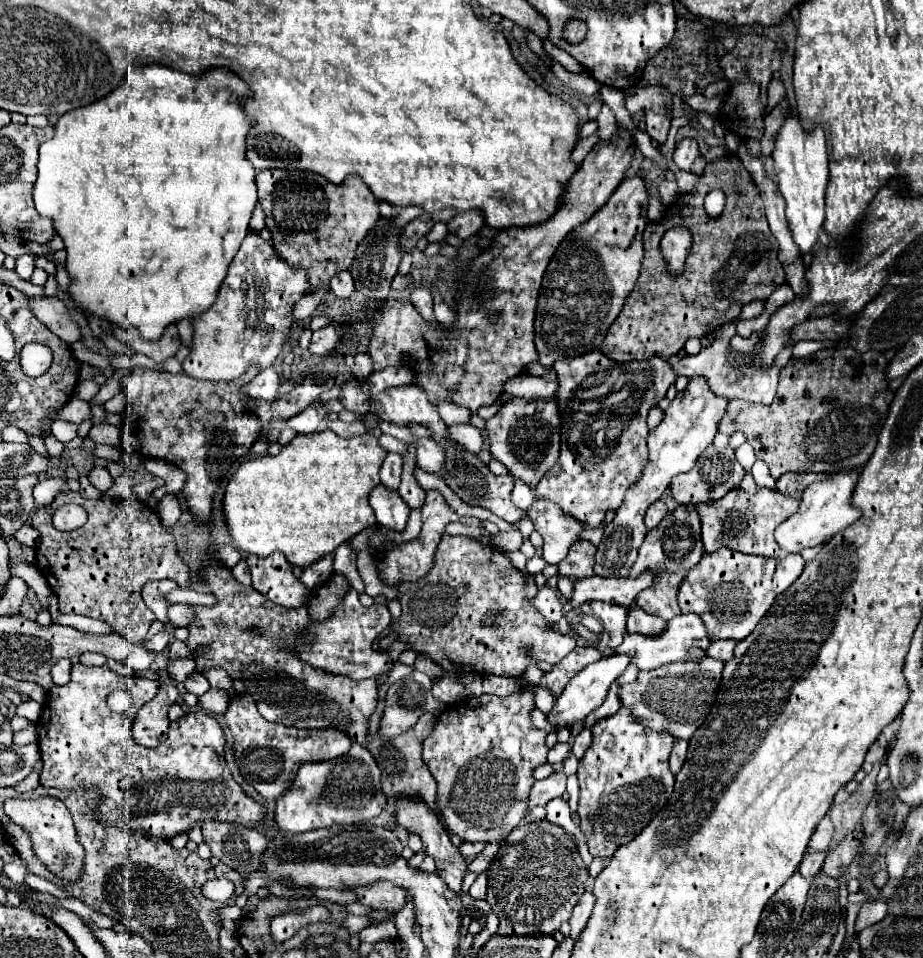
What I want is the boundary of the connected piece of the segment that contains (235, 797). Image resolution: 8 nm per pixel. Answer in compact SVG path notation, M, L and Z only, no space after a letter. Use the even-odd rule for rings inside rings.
M73 665L71 681L61 687L51 687L37 721L43 759L41 785L69 791L93 787L99 793L95 807L95 819L99 823L165 841L187 835L205 821L267 831L265 805L241 789L221 757L225 735L215 717L207 713L187 713L181 721L171 723L161 747L147 749L135 743L135 715L141 705L157 695L157 689L159 683L151 679L127 679L109 667ZM121 689L129 691L133 699L125 713L111 711L107 705L109 693Z

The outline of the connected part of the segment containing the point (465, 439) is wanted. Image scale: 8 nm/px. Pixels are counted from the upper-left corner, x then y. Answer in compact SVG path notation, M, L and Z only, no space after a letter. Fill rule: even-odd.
M473 425L449 427L449 439L457 439L457 443L461 443L467 451L473 451L473 453L479 453L485 443L481 431Z

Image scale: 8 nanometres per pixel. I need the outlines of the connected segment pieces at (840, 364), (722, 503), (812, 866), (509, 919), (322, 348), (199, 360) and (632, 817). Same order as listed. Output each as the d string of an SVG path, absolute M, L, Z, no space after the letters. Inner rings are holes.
M851 347L823 349L809 357L789 359L779 373L779 389L769 407L733 399L719 431L743 431L757 459L769 465L773 479L789 471L835 473L859 469L877 445L877 429L883 427L891 401L885 355L877 351L859 355Z
M747 471L745 477L741 479L739 485L735 485L725 497L713 501L713 503L699 503L695 505L699 517L701 517L701 539L703 539L703 547L705 551L717 551L717 525L745 525L743 529L739 529L733 537L723 539L721 545L741 551L741 553L749 553L749 555L763 555L763 557L773 557L779 555L779 547L777 541L773 537L773 531L779 523L783 523L787 517L791 517L799 507L799 501L783 495L775 489L765 489L759 487L751 473Z
M825 853L805 855L805 857L803 857L803 861L799 863L799 873L801 873L809 883L811 883L811 881L821 873L823 861L825 861Z
M543 819L523 823L507 835L489 863L487 877L487 901L501 919L501 931L497 933L531 937L537 933L551 935L563 921L569 921L573 907L585 891L589 869L579 855L573 835Z
M331 323L331 325L327 325L327 327L323 327L323 329L313 333L309 351L315 353L315 355L327 355L327 353L331 353L339 345L339 339L341 339L341 333Z
M247 233L245 241L241 243L239 253L233 257L229 273L225 277L225 283L221 285L219 297L215 305L205 313L197 315L193 321L193 345L191 345L191 355L183 363L183 373L193 377L193 379L235 379L247 373L249 367L259 367L259 371L267 369L273 365L277 355L281 353L285 335L289 333L293 319L291 319L291 309L293 305L307 295L305 291L305 273L303 271L293 271L277 259L277 251L273 251L271 241L263 241L257 233Z
M627 707L599 719L591 731L593 743L577 769L581 785L577 813L589 853L593 857L611 857L623 843L635 839L671 797L675 777L667 761L675 737L667 731L653 731L641 725Z

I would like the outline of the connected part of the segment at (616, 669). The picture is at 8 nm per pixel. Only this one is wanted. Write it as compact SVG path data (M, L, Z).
M617 653L617 655L603 657L601 661L591 663L585 669L581 669L573 679L569 679L569 683L565 685L561 697L555 701L555 707L553 707L553 711L551 711L551 715L547 719L551 723L555 723L557 727L565 727L565 725L573 725L577 721L583 721L591 711L601 707L601 703L605 701L605 697L609 693L609 687L627 669L627 665L631 663L631 657L633 657L633 653L627 653L627 655Z

